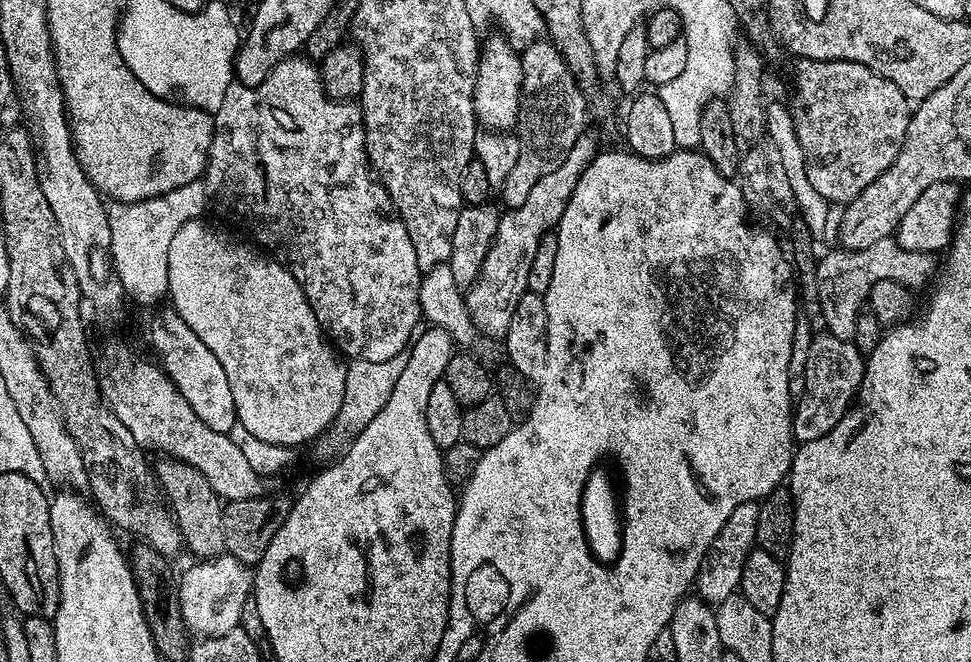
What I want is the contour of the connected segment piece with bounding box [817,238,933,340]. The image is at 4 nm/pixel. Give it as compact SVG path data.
M894 238L878 241L865 249L835 251L817 259L818 300L821 304L821 315L825 318L825 329L832 336L843 340L852 340L858 314L865 307L874 282L893 280L899 284L916 286L920 280L920 272L924 276L933 275L931 255L905 252L904 247Z

